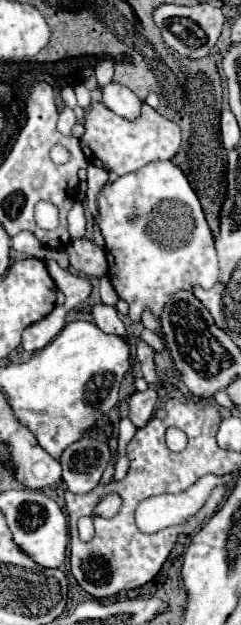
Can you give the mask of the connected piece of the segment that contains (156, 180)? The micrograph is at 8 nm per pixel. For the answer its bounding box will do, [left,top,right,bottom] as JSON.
[97,160,219,322]

